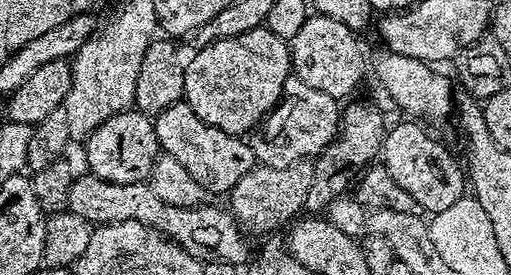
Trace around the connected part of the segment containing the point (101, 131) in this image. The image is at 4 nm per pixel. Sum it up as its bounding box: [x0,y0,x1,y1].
[84,109,160,185]

